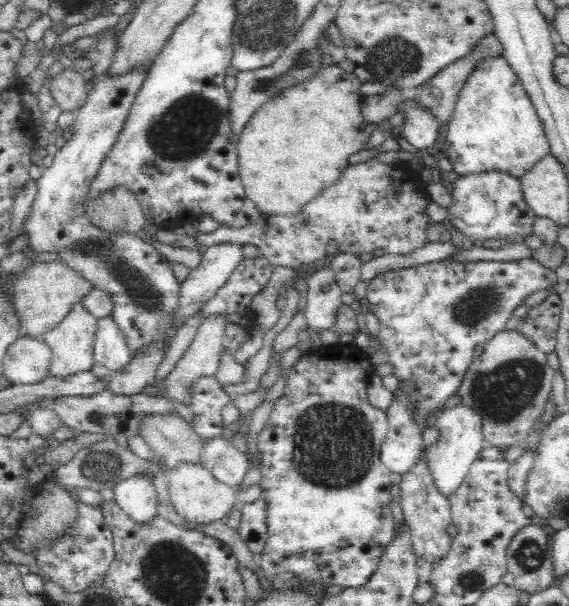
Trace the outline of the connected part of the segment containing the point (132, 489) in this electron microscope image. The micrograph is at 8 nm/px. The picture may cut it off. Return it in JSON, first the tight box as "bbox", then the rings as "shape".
{"bbox":[113,473,158,523],"shape":[[[137,473],[120,481],[113,489],[114,500],[137,523],[151,521],[158,510],[158,493],[152,479]]]}

